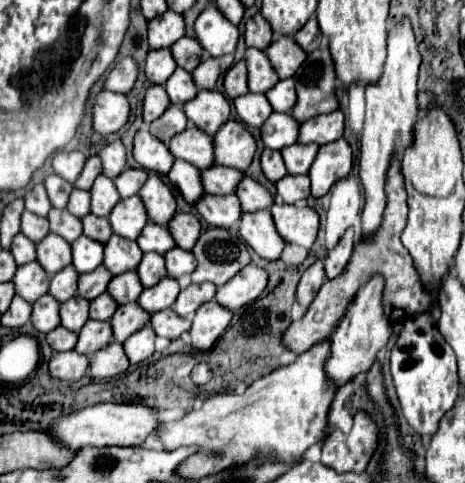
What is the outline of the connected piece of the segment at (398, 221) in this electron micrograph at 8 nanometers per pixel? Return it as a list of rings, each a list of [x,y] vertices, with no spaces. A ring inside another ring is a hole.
[[[392,157],[388,173],[386,173],[386,211],[382,217],[382,225],[378,227],[378,231],[372,237],[358,239],[356,249],[354,249],[348,265],[344,267],[344,273],[340,273],[334,279],[324,281],[324,285],[320,287],[308,313],[288,327],[288,331],[282,337],[282,343],[288,349],[292,349],[294,353],[304,353],[312,345],[328,341],[332,337],[334,329],[338,327],[338,323],[342,321],[342,317],[346,315],[358,289],[370,281],[372,273],[384,277],[384,283],[386,283],[384,285],[384,313],[390,319],[390,323],[404,321],[408,317],[412,317],[414,313],[422,313],[432,307],[434,297],[420,281],[420,275],[414,269],[414,261],[412,261],[410,253],[400,243],[400,235],[406,227],[406,215],[408,215],[408,205],[406,205],[404,177],[400,173],[398,157]]]

